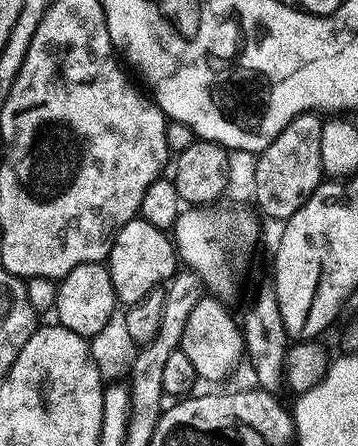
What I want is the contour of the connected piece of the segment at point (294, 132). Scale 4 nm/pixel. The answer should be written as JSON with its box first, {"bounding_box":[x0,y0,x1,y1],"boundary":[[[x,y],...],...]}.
{"bounding_box":[256,113,325,221],"boundary":[[[316,113],[292,119],[265,151],[259,152],[256,163],[256,203],[272,219],[287,221],[320,187],[325,178],[322,169],[322,129],[324,123]]]}

